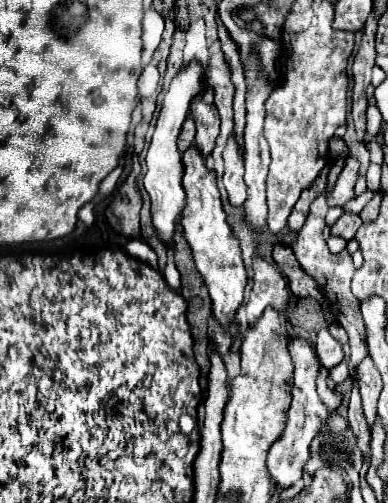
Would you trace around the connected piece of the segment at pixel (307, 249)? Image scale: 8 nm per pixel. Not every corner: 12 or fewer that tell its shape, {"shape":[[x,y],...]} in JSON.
{"shape":[[327,199],[311,203],[293,253],[321,285],[351,345],[349,371],[369,355],[347,249],[323,239]]}

